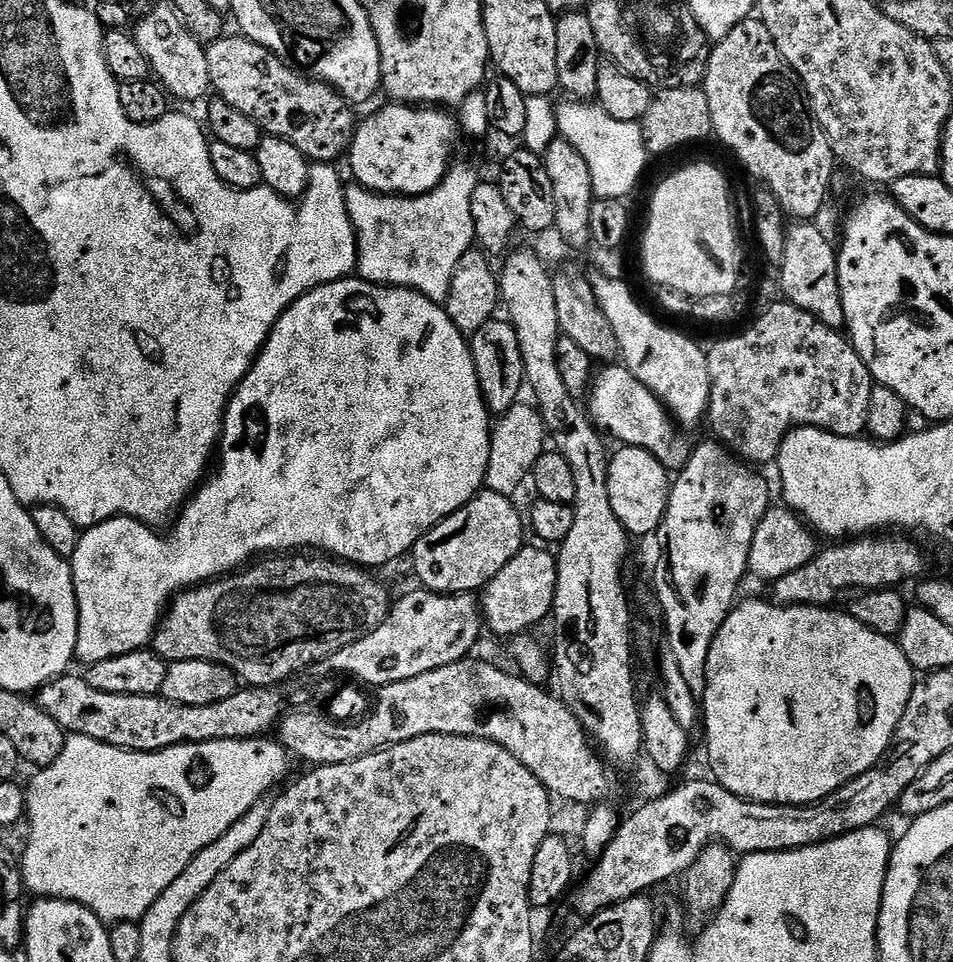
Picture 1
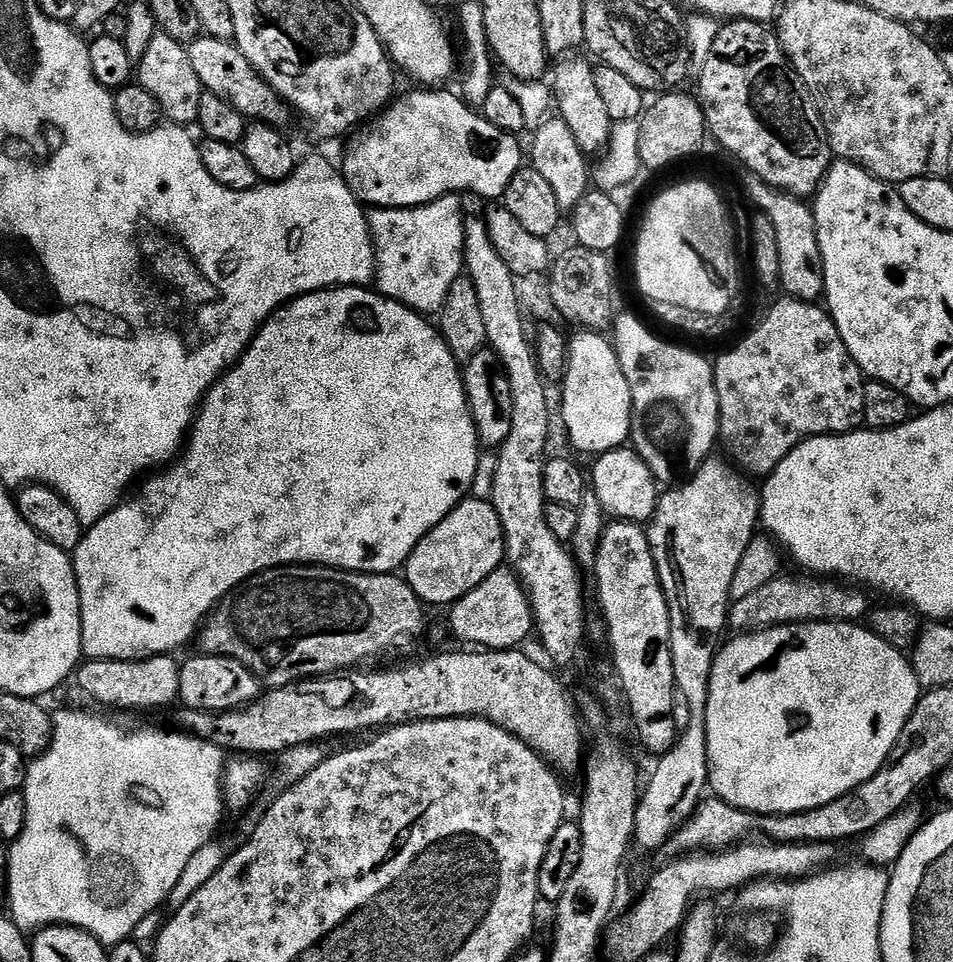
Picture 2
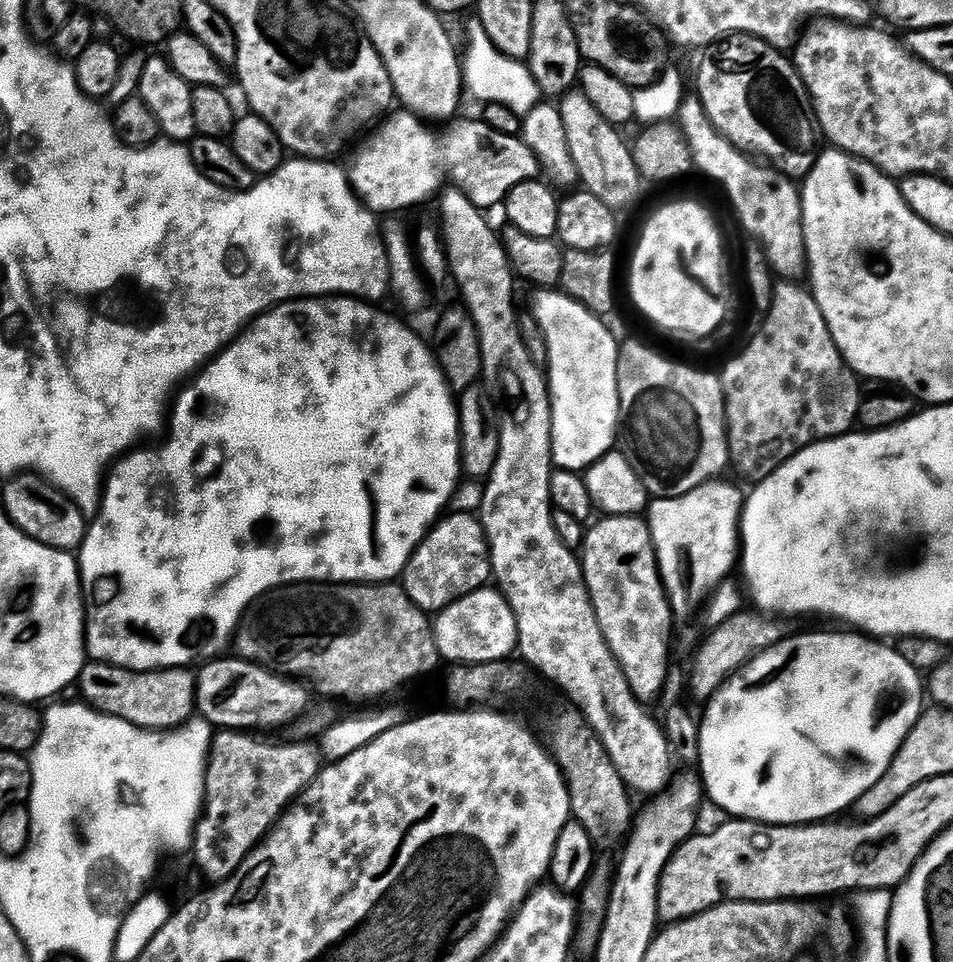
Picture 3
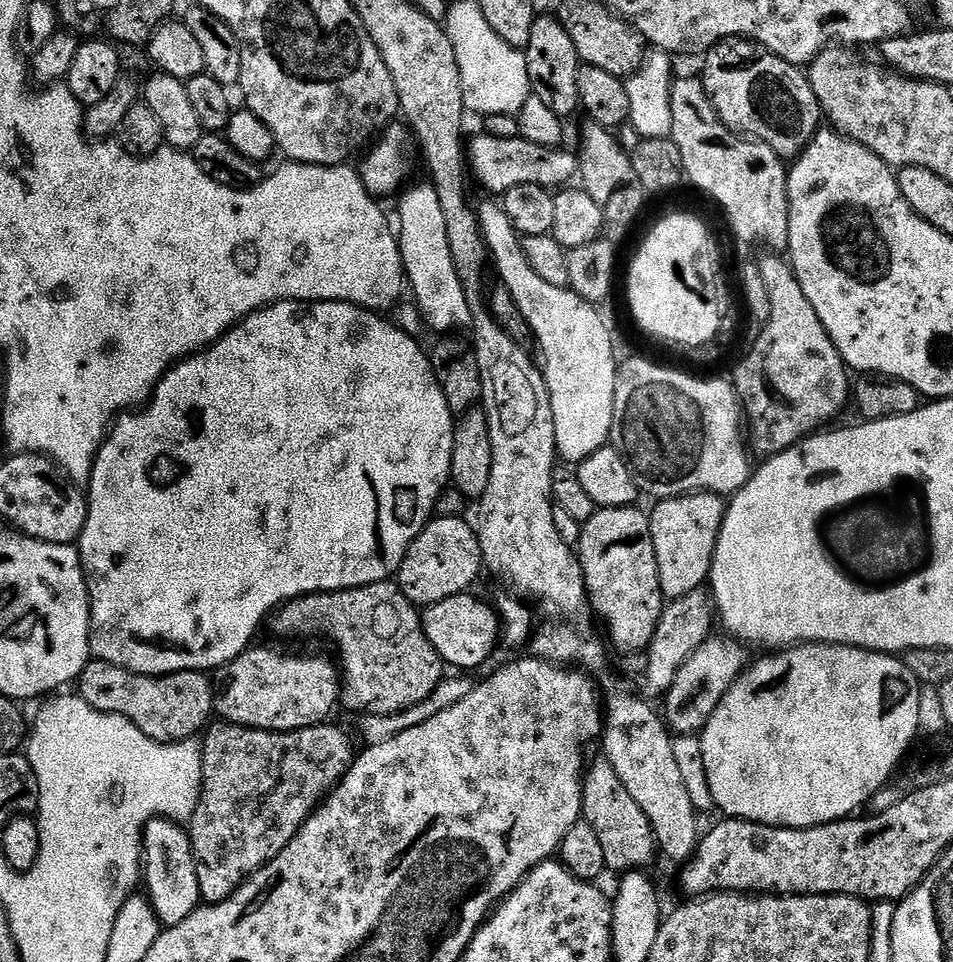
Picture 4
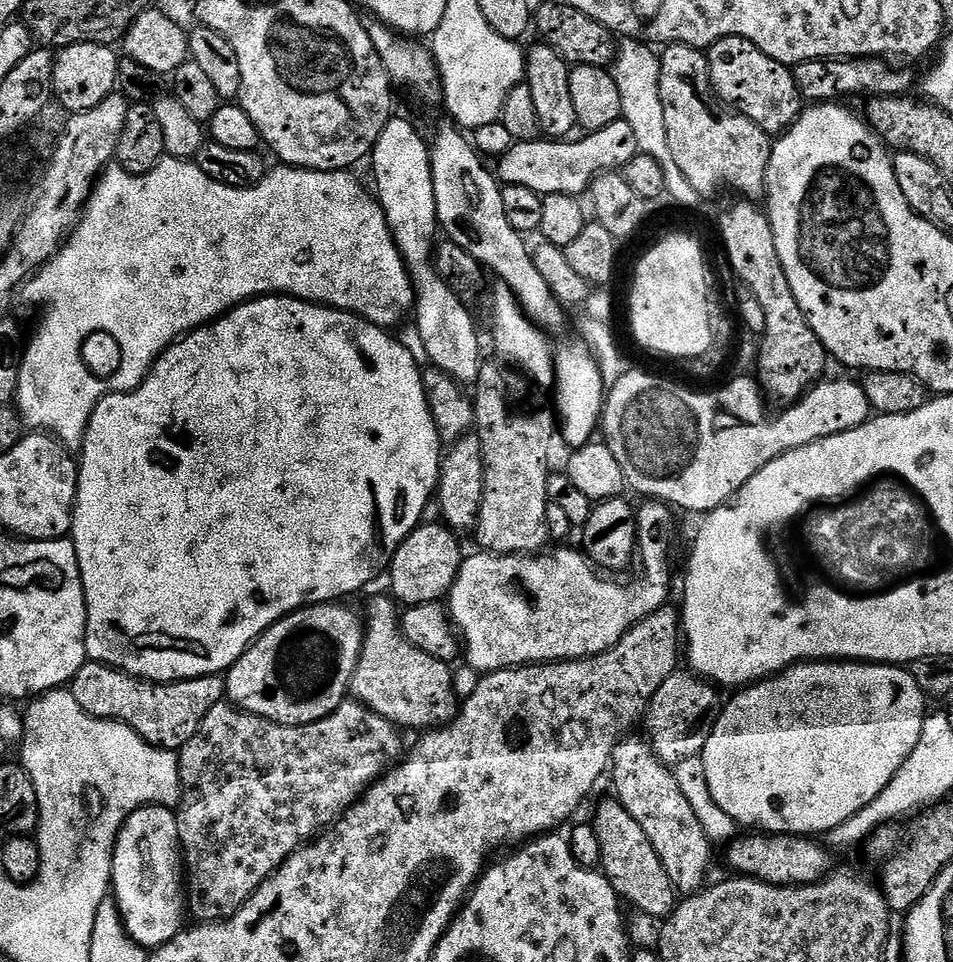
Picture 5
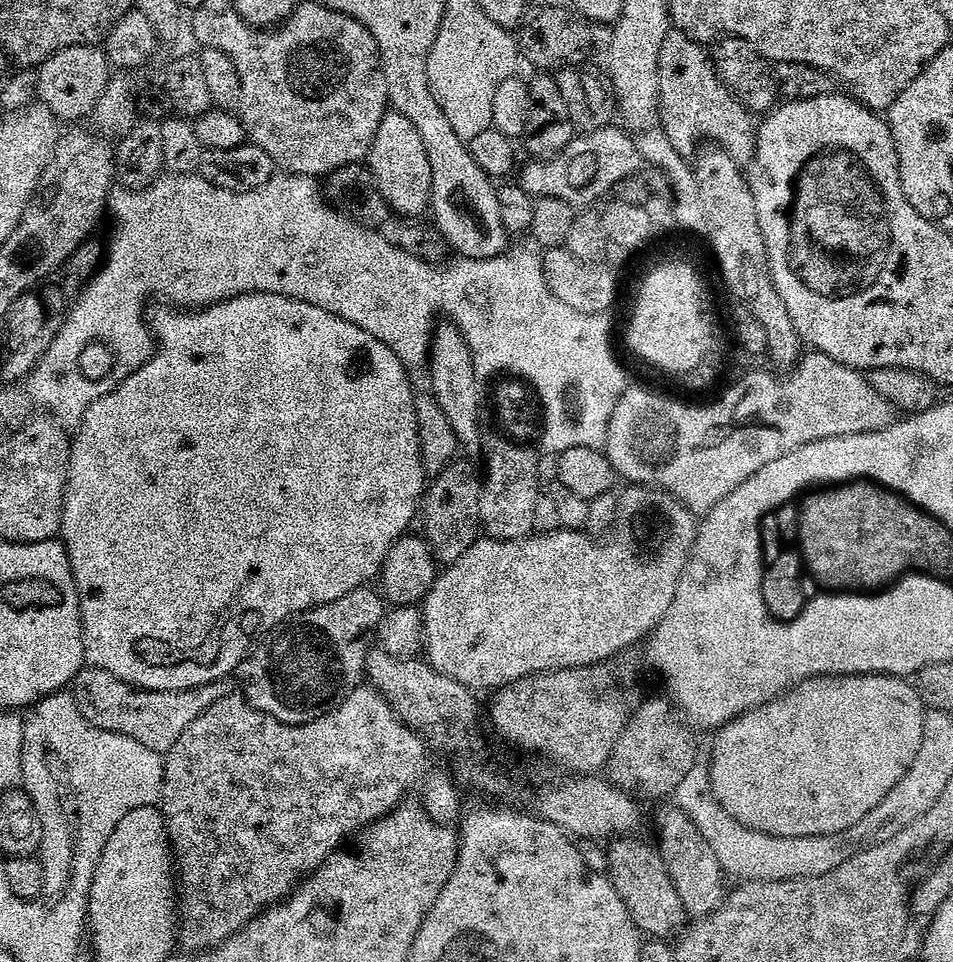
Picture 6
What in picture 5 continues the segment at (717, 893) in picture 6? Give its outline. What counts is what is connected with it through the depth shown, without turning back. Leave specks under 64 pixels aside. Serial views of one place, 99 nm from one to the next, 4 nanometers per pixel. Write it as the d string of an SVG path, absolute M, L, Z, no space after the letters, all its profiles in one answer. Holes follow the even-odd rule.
M631 739L619 741L612 755L610 780L612 776L615 799L630 810L630 818L634 818L646 838L650 838L650 846L654 846L654 854L658 854L658 862L662 862L677 893L695 894L705 887L704 879L712 864L713 841L708 839L706 830L702 830L702 822L698 822L690 802L686 802L675 771L658 759L647 739Z

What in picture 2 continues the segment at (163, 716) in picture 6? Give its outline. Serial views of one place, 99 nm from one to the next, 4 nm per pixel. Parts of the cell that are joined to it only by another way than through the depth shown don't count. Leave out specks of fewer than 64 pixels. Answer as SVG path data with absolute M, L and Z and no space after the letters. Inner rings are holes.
M172 654L146 660L85 659L74 673L74 681L96 704L121 708L124 712L152 712L177 703L180 695L180 664Z

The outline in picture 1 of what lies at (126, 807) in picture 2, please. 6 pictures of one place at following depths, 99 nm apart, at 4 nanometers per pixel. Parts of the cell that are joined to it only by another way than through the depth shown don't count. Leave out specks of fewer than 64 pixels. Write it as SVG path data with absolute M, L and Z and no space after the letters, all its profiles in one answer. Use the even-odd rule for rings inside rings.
M69 735L64 741L62 754L48 768L41 768L35 773L32 785L26 788L26 825L28 824L28 845L22 854L22 869L24 886L36 898L51 898L54 900L72 900L76 904L86 906L103 920L105 925L139 922L144 919L150 906L158 902L162 890L186 870L186 866L210 842L218 842L242 814L253 808L257 802L269 795L275 784L285 783L284 775L288 772L289 751L283 744L272 738L257 738L255 740L211 740L201 744L179 744L161 752L126 752L109 744L98 742L89 736Z

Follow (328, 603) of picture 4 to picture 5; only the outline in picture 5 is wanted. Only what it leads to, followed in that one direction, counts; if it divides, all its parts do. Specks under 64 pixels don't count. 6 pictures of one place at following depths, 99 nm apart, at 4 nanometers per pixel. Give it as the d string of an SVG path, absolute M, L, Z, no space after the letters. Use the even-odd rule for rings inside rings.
M376 596L368 604L364 645L352 675L351 695L400 730L431 730L451 724L458 711L458 697L449 661L418 650L404 637L397 601L385 596Z

